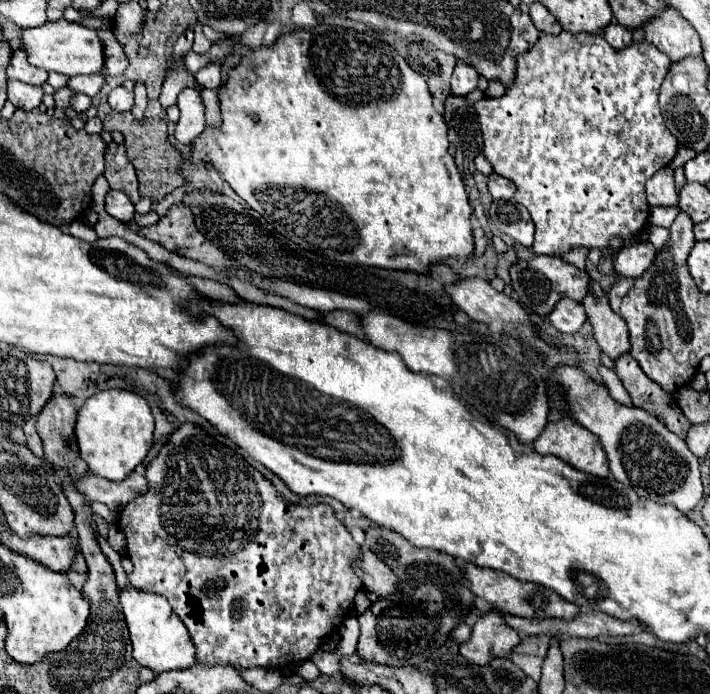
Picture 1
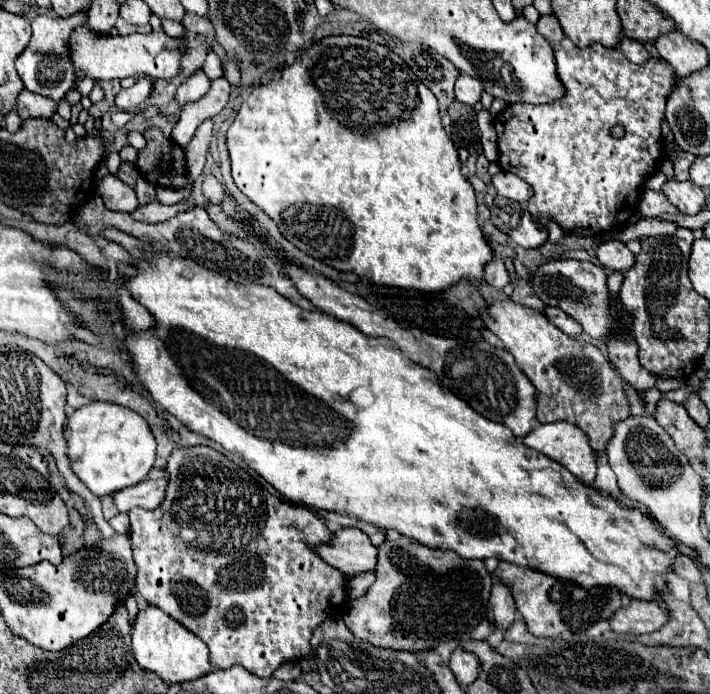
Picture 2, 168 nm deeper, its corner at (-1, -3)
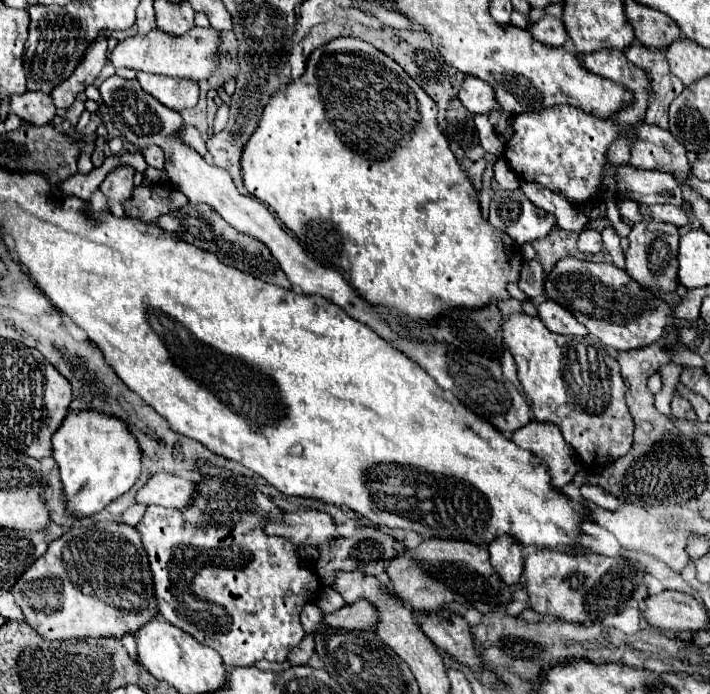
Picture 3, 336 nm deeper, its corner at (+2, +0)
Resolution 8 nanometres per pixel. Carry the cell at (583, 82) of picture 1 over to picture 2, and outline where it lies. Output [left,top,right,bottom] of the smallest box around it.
[493,38,677,236]

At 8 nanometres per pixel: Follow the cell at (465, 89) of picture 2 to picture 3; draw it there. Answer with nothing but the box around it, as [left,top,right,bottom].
[458,77,500,115]

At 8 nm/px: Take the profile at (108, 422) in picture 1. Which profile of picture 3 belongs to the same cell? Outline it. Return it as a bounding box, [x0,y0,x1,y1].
[52,411,142,519]

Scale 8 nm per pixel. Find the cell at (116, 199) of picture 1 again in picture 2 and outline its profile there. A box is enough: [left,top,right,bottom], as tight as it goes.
[97,174,139,212]

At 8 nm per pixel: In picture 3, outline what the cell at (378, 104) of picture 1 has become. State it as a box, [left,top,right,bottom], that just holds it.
[242,37,524,331]

